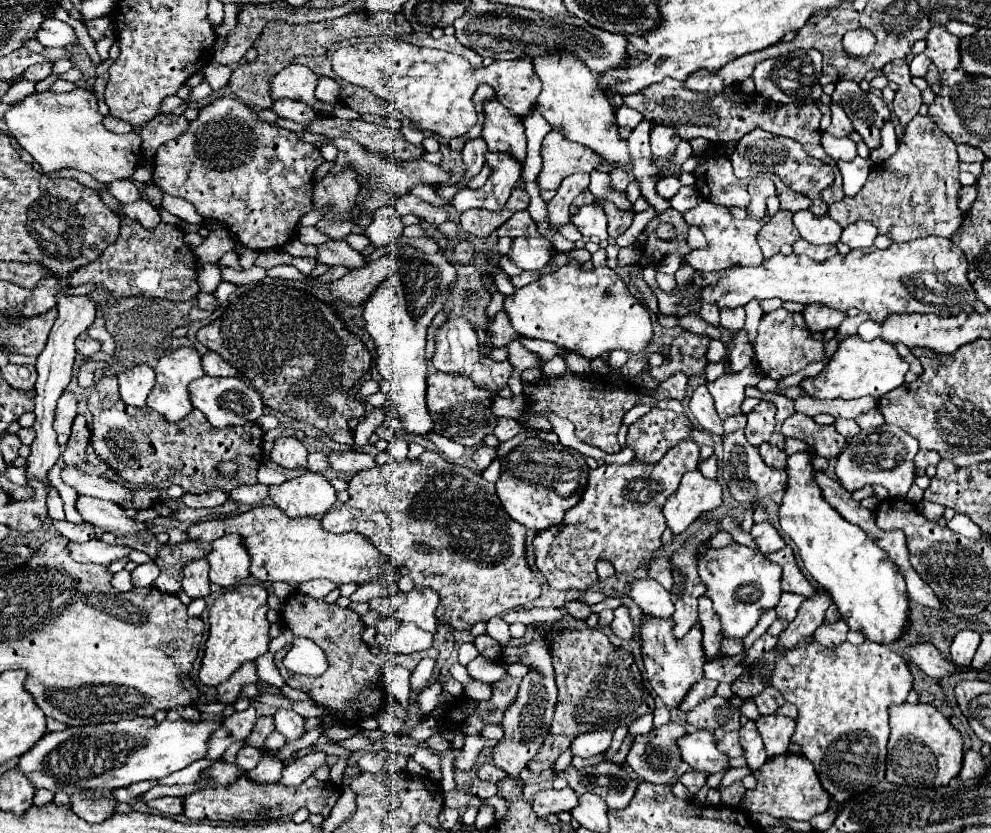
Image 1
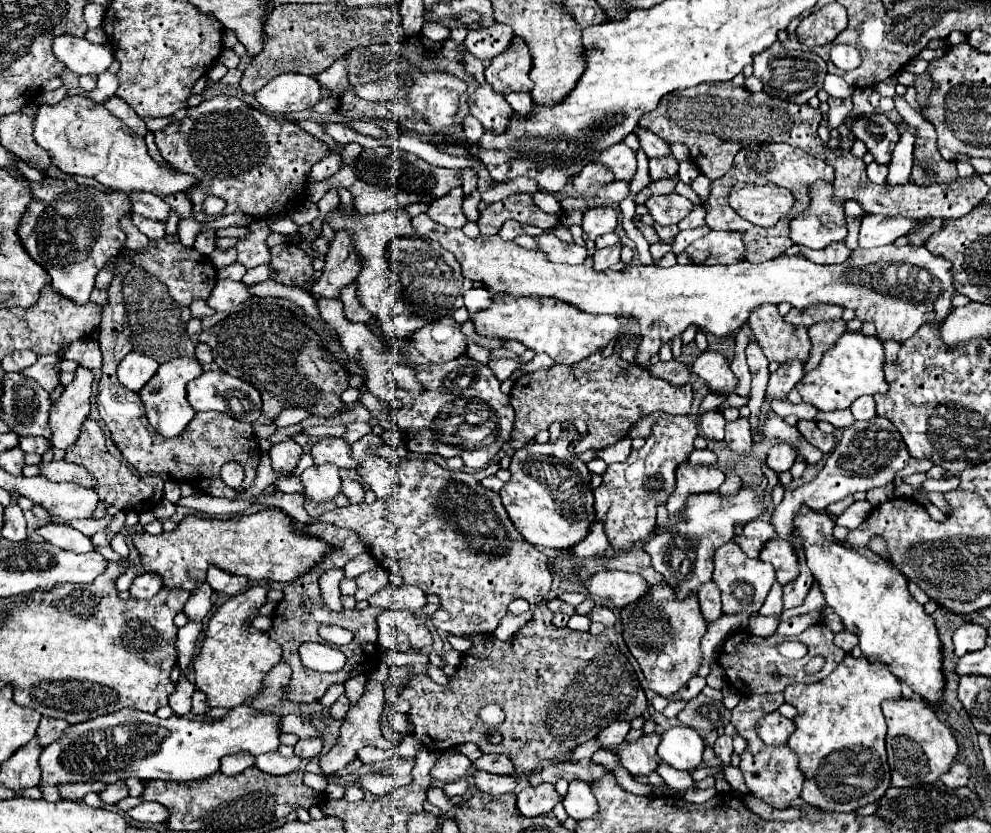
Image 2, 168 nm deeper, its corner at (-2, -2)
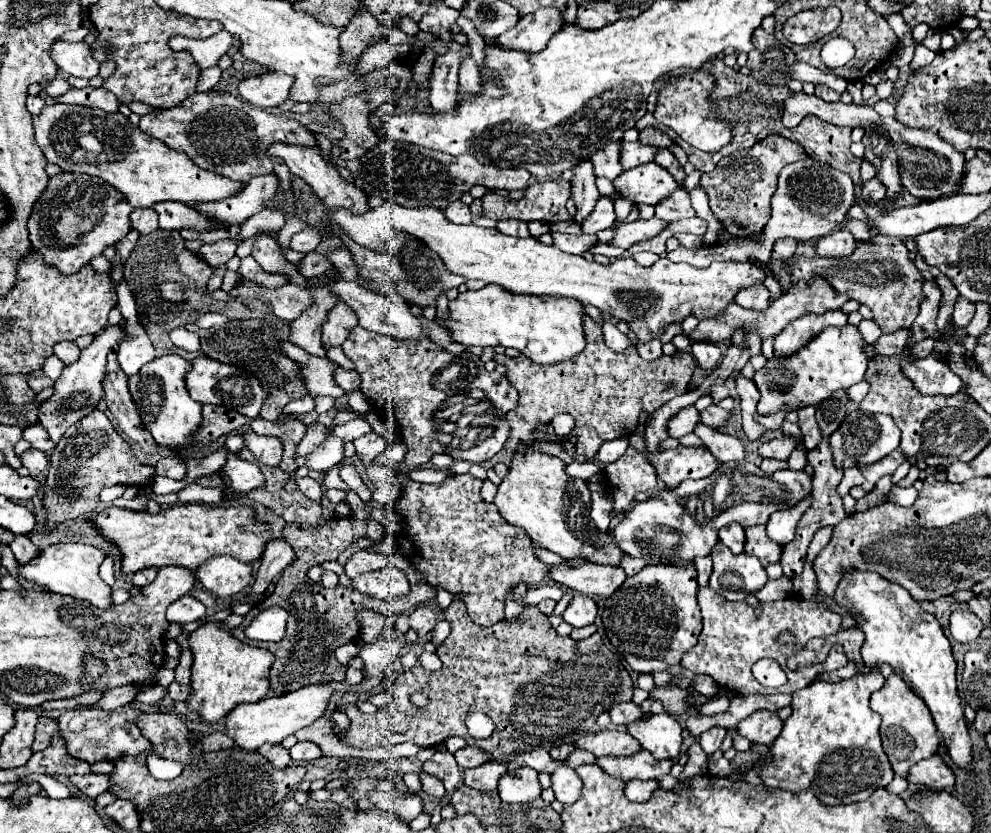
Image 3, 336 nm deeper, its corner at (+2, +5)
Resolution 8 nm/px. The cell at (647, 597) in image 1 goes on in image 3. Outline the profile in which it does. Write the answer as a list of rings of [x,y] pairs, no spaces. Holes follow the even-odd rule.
[[[567,564],[553,566],[553,580],[565,584],[567,588],[581,592],[585,596],[611,596],[623,582],[627,574],[621,566],[591,564],[569,568]]]

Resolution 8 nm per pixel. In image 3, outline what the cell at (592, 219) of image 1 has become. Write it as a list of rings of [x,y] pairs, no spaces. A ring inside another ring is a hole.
[[[601,196],[595,204],[595,210],[583,220],[581,228],[585,234],[595,234],[599,230],[611,228],[615,222],[615,210],[613,210],[613,200],[607,196]]]

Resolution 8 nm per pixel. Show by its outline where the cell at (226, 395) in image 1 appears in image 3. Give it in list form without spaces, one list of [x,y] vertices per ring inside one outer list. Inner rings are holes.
[[[201,356],[201,358],[193,360],[191,364],[193,364],[193,368],[185,376],[185,380],[187,380],[189,396],[193,400],[197,400],[201,404],[219,404],[219,406],[225,406],[225,408],[233,408],[235,412],[239,412],[247,418],[259,416],[259,408],[261,408],[267,392],[261,388],[257,378],[253,378],[247,372],[241,372],[239,368],[233,368],[229,364],[209,360],[207,356]]]

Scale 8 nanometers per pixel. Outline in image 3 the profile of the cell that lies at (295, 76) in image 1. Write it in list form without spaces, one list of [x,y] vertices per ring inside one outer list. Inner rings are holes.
[[[273,72],[273,74],[245,78],[239,84],[239,94],[253,106],[271,108],[283,104],[289,98],[291,86],[293,86],[293,76],[283,72]]]

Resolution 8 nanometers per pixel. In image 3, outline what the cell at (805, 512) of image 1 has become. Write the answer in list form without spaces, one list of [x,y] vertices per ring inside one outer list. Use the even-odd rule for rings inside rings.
[[[853,572],[849,578],[843,578],[835,590],[835,602],[841,608],[851,610],[857,626],[865,632],[865,642],[861,648],[863,664],[867,668],[873,668],[881,662],[891,664],[893,670],[907,682],[907,686],[925,700],[951,760],[957,766],[969,768],[971,742],[961,700],[957,696],[957,664],[953,660],[951,644],[937,618],[925,612],[903,586],[883,578],[877,572]]]

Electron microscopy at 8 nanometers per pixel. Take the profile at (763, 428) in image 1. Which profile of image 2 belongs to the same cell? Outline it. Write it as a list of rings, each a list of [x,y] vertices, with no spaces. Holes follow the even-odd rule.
[[[789,359],[789,363],[781,363],[779,369],[771,373],[771,379],[767,385],[767,403],[773,397],[785,399],[785,393],[789,393],[797,385],[797,381],[805,375],[803,367],[805,363],[801,363],[799,359]]]

